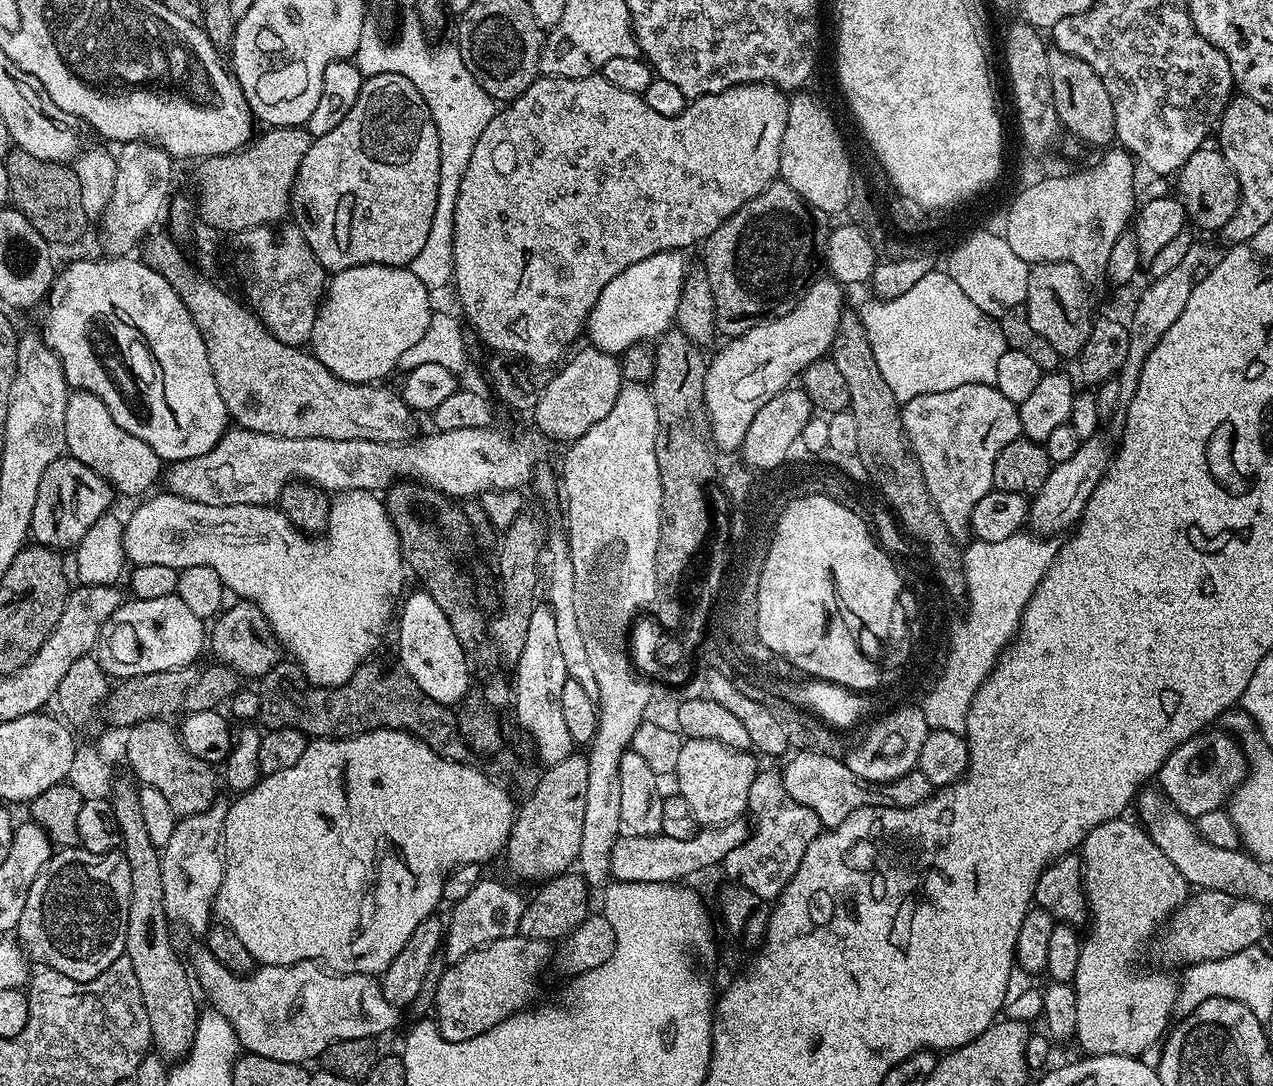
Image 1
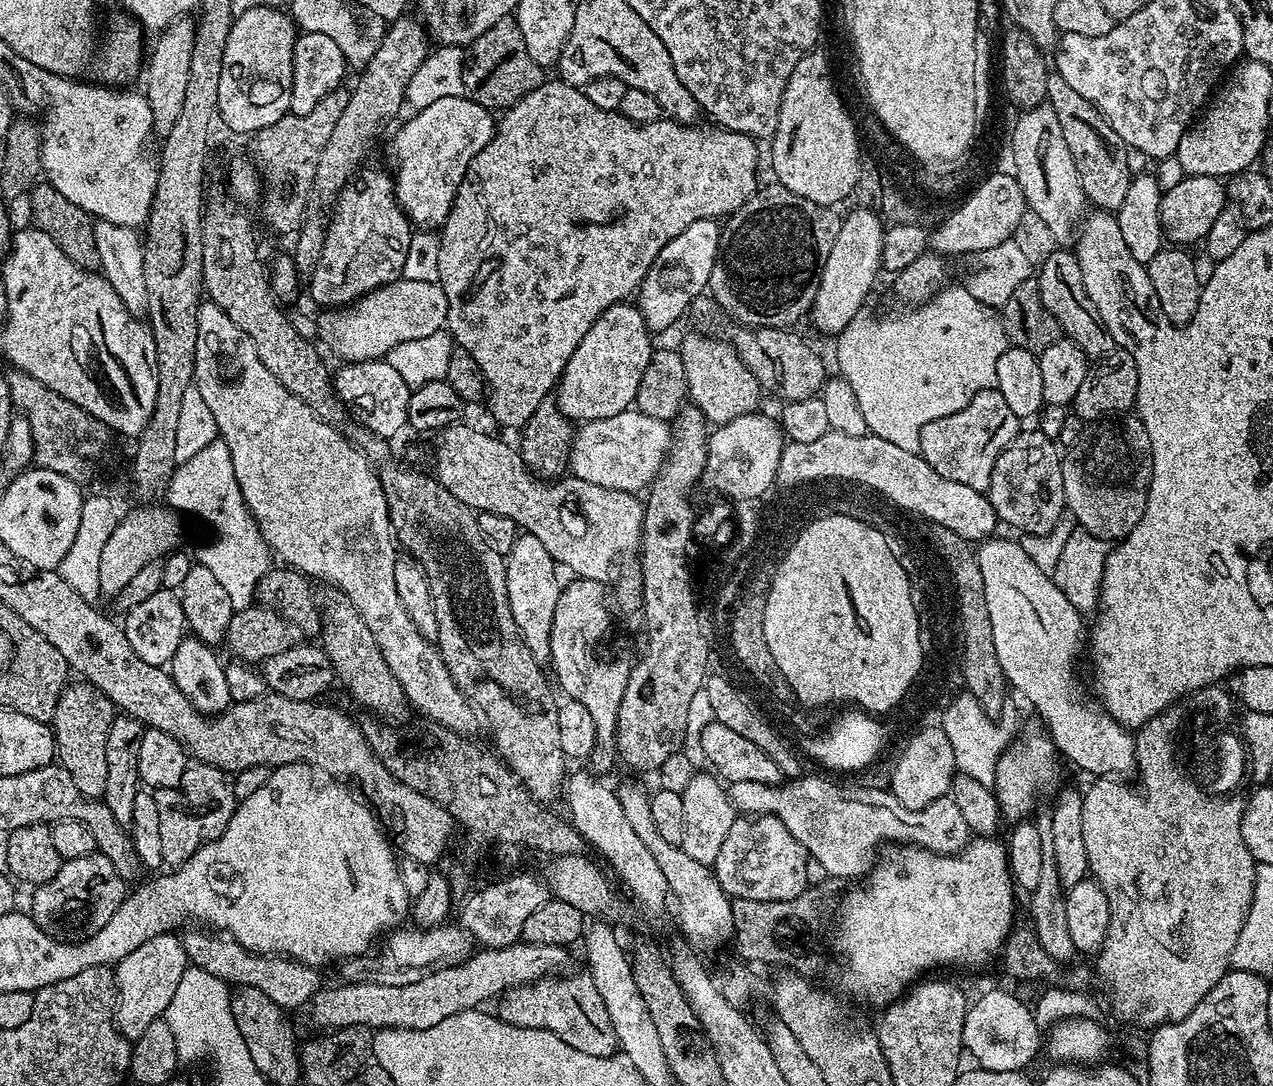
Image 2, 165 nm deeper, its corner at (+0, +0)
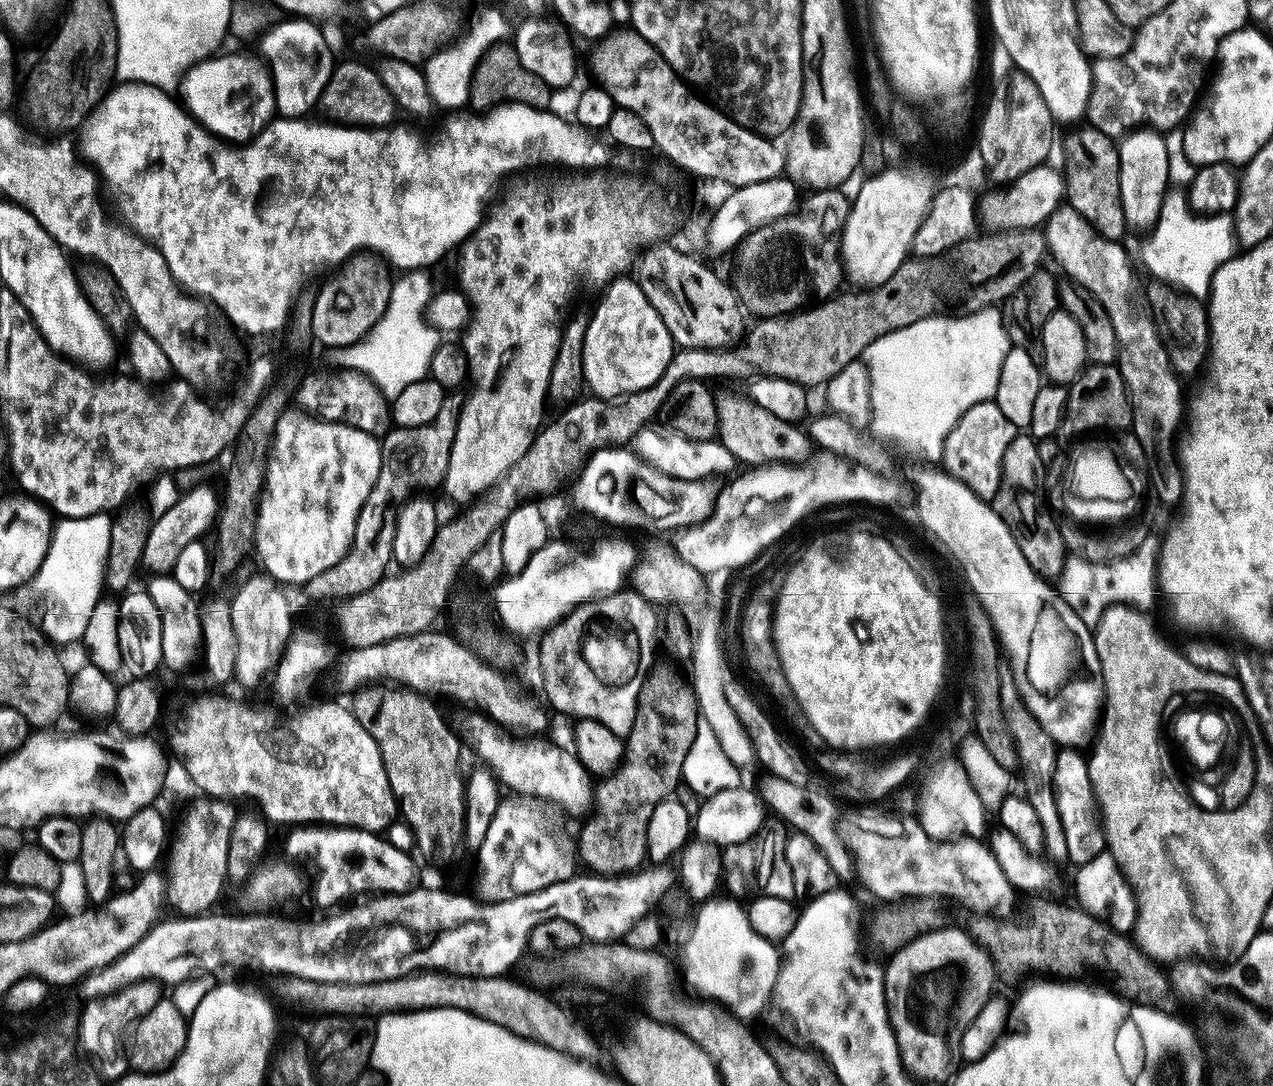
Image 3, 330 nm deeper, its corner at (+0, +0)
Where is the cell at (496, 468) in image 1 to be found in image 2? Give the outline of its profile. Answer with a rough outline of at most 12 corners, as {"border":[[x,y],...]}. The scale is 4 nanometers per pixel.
{"border":[[629,410],[581,423],[571,475],[640,494],[671,450],[665,421]]}

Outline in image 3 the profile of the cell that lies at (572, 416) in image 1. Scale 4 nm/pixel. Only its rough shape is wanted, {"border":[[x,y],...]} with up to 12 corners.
{"border":[[611,280],[586,320],[587,391],[654,386],[674,343],[638,280]]}

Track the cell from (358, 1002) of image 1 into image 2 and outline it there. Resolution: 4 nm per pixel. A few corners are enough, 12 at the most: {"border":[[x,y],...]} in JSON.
{"border":[[517,942],[404,986],[337,983],[321,1029],[429,1028],[559,973],[567,947]]}

